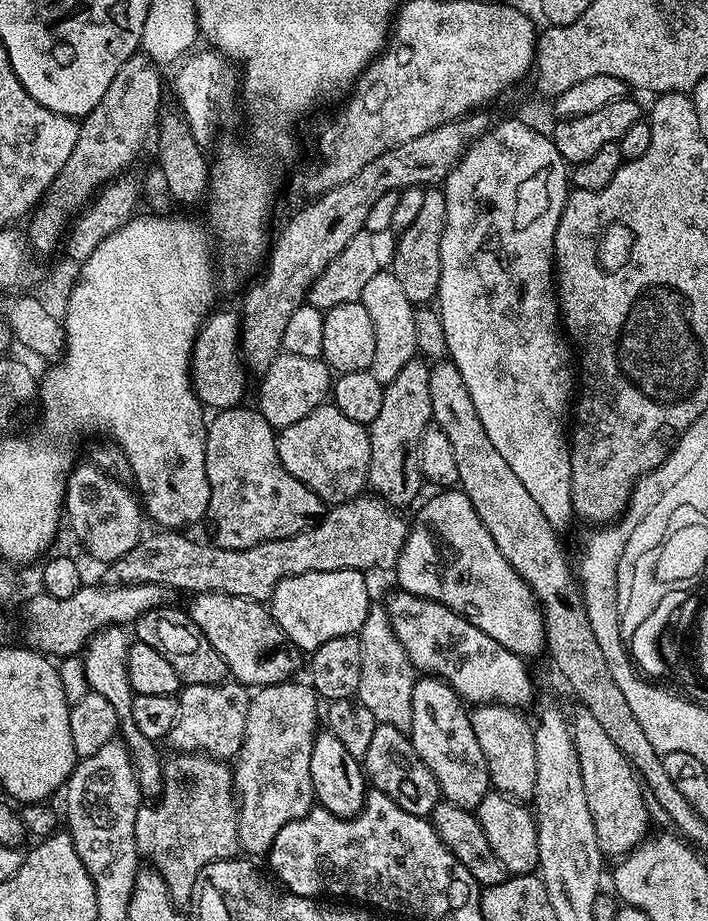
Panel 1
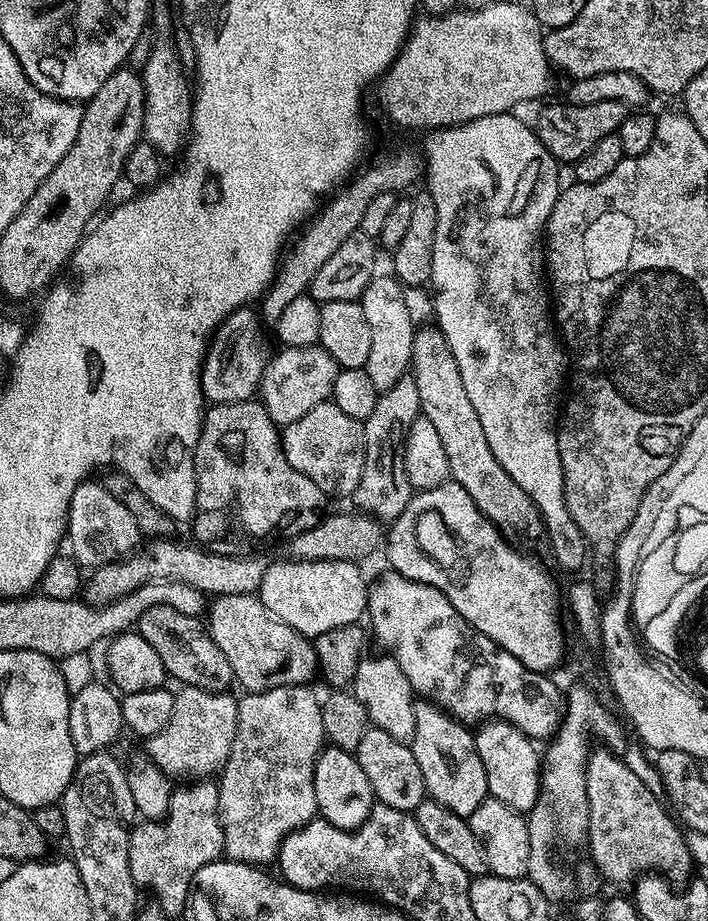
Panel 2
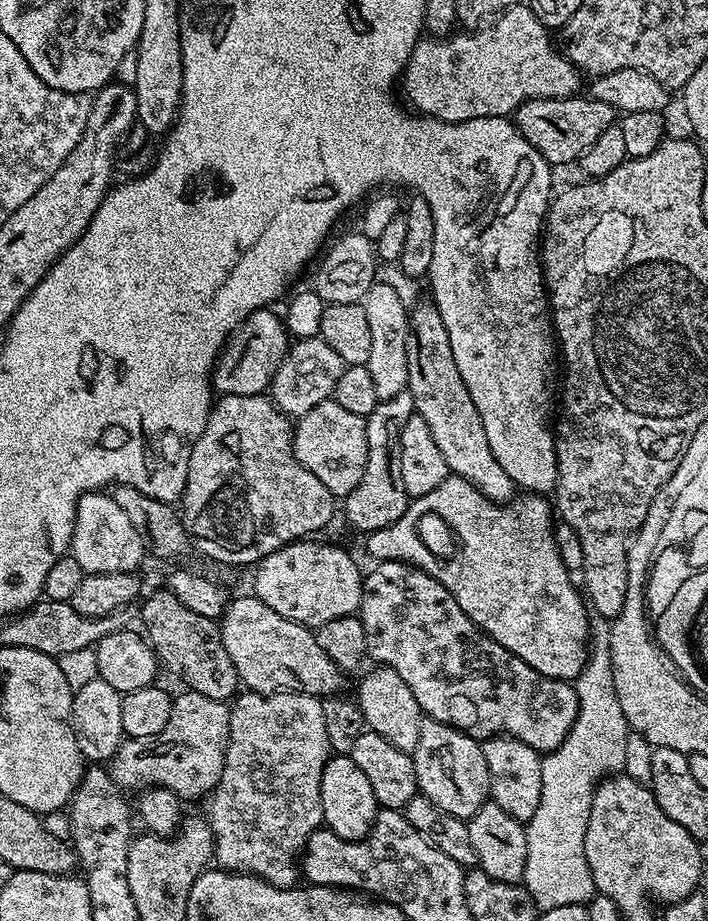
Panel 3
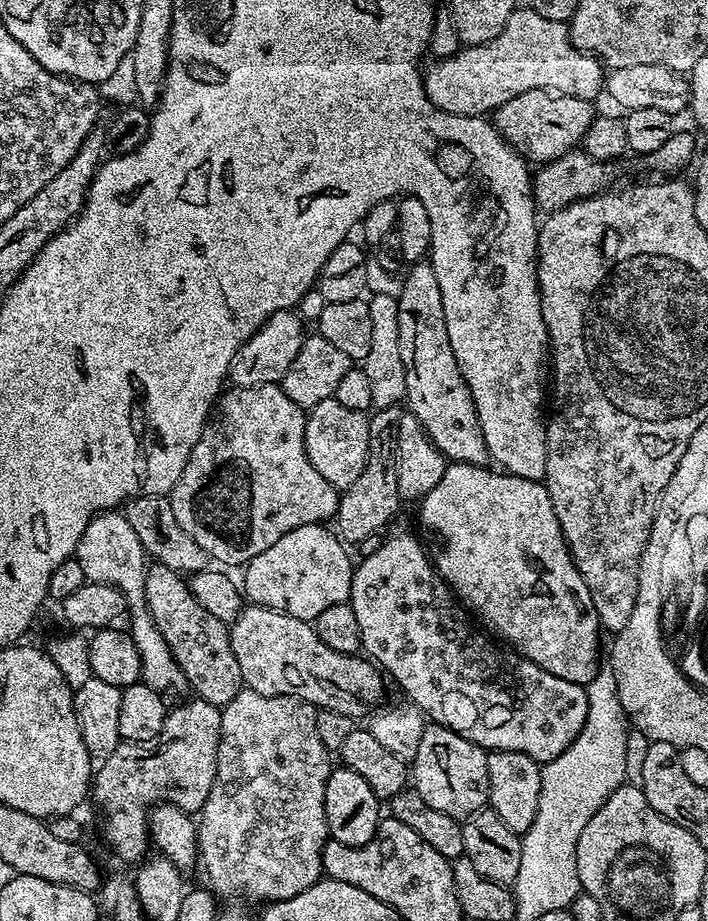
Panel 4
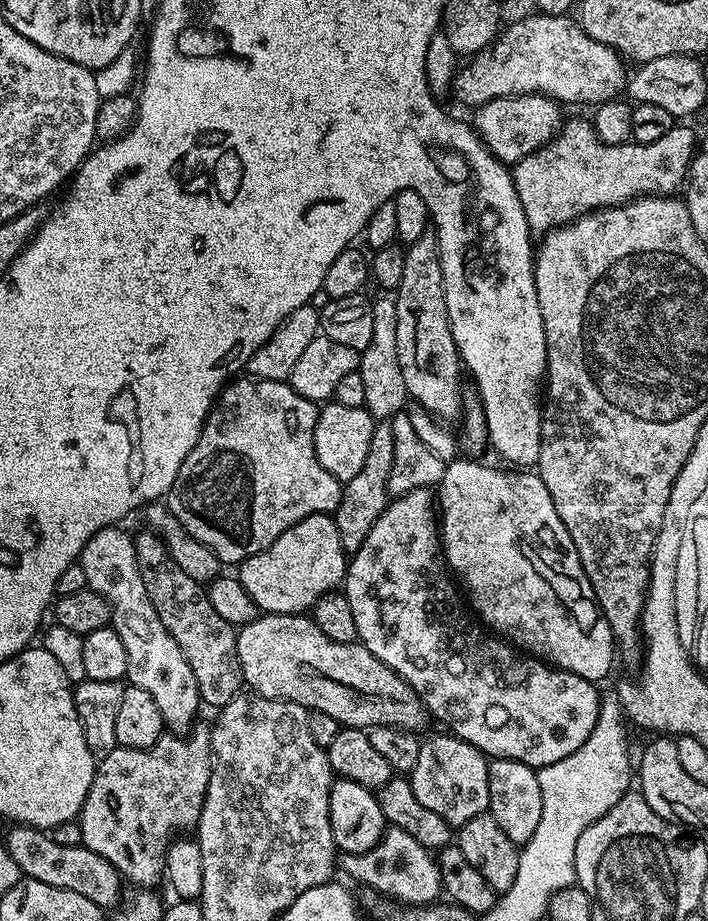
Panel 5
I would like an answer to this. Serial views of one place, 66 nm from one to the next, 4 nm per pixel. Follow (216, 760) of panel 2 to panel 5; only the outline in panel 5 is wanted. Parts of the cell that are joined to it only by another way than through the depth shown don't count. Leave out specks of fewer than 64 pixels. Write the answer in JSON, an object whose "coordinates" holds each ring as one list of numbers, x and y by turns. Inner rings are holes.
{"coordinates":[[193,727,186,738,180,734,165,734,149,748,117,746,110,754,99,757,86,802,78,817,83,845,94,850,94,854,102,854,102,858,114,865,125,881,133,880,136,886,156,886,152,884,161,882,165,875,164,859,167,858,168,845,177,834,183,833,180,832,183,828,195,829,199,825,214,759,212,733,207,727,200,727]]}

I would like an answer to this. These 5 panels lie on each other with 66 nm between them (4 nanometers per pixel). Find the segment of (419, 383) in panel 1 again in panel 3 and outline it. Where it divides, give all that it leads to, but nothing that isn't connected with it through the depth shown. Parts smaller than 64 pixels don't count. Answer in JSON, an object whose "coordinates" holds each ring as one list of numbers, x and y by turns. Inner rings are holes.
{"coordinates":[[405,390,402,394,396,394,394,398,377,403,374,410,366,418,366,470,362,470,362,478,358,481,358,486,354,486,354,490,350,490,350,494,343,497,342,500,342,516,344,512,345,518,348,519,349,526,357,528,361,534,389,528,391,524,398,522,398,518,402,518,402,514,409,506,410,498,406,494,406,486,402,486,402,466,400,465,401,434,402,427,405,426,407,419,414,413,413,398,410,393]]}

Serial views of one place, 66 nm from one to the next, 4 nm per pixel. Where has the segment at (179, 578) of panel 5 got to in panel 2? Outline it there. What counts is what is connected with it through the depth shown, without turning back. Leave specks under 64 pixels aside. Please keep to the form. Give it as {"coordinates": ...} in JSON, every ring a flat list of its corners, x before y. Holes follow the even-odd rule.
{"coordinates":[[154,606,142,614,138,631,150,646,154,646,158,658,162,658,162,666,169,677,181,680,181,685,190,688,201,688,207,692,227,692,233,687,234,677,230,670,230,662,226,662,226,654,218,650,214,638,208,633,203,619,178,614,170,606]]}

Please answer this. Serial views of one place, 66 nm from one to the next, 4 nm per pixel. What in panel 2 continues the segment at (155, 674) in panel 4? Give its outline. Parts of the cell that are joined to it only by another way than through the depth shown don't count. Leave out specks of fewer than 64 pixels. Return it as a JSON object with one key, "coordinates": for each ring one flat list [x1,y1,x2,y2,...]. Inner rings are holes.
{"coordinates":[[89,478,80,484,74,490,74,494,70,498,70,506,68,507,68,526,66,529,66,544,70,549,70,555,77,564,85,569,91,570,99,568,102,564,109,564,115,560,123,560,141,543,142,535,130,510,126,506,122,506,121,502,113,497,100,482]]}

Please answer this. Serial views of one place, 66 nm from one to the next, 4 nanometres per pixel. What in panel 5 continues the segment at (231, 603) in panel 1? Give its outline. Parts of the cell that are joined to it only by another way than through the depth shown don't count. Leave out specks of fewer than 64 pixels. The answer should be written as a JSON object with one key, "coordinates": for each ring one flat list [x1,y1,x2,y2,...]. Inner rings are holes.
{"coordinates":[[260,614,255,620,251,620,249,624,243,625,237,631,236,645,238,646,238,662,240,669,244,675,244,683,255,695,265,696,271,700,289,700,295,704,302,705,303,708,322,714,330,714,330,718,334,718,340,725,346,728,362,728,370,729,378,726,386,726,387,728,403,728,405,730,420,730,424,724,424,716,426,717,426,709,420,700,420,695,406,681,404,681,397,672,390,670,390,666,386,666,386,662,378,662,378,658,374,658,374,654,370,654,370,650,366,650,363,643,343,644,342,642,334,642,334,638,326,638,326,634,322,634,322,630,318,630,318,626,312,619,304,614,289,614,286,616,278,616,275,614]]}

